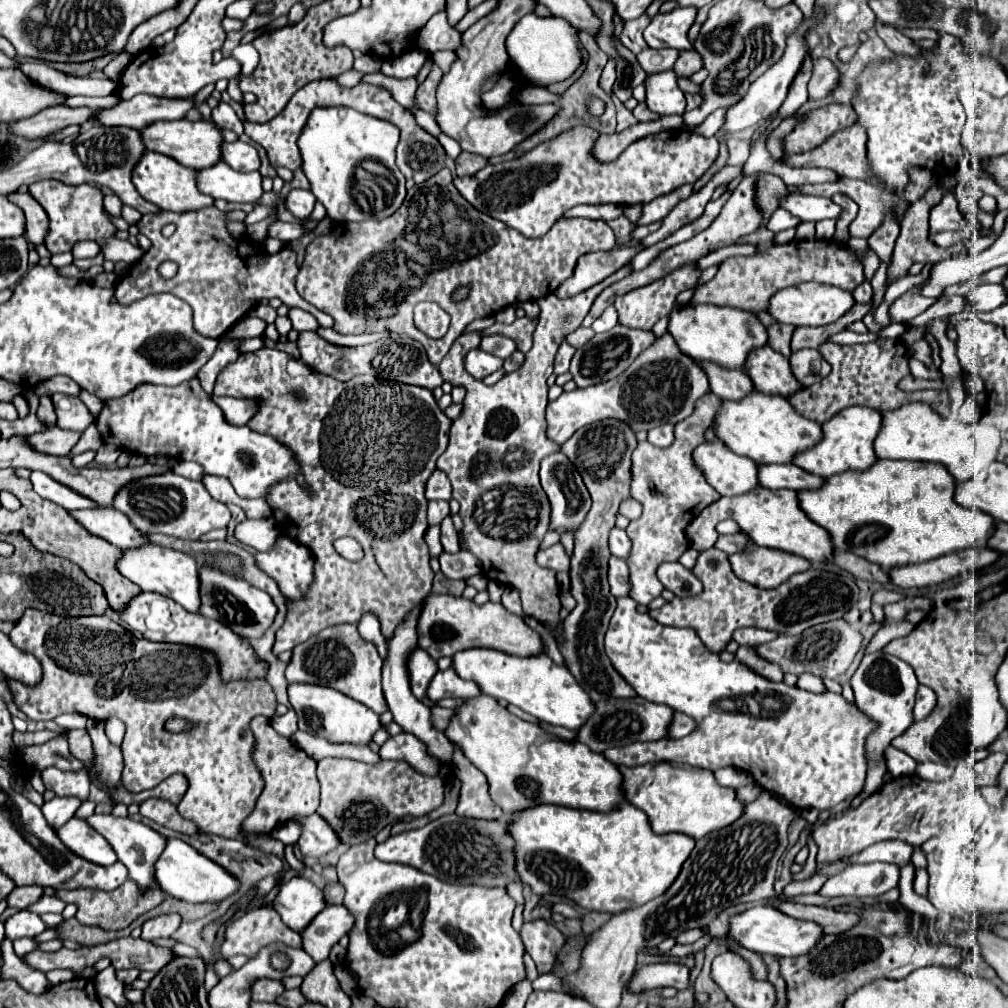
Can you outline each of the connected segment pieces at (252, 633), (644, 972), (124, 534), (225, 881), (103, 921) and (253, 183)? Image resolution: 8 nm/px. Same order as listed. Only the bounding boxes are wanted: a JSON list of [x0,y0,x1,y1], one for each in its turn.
[[199,568,277,640],[627,962,689,994],[71,508,147,550],[155,838,241,904],[55,880,165,930],[197,162,263,204]]

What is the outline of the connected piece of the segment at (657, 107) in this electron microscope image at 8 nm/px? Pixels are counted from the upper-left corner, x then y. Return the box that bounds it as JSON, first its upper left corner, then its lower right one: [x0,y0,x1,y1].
[647,70,685,116]

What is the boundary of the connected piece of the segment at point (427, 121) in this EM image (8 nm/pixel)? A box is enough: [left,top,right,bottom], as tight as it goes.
[415,108,442,137]

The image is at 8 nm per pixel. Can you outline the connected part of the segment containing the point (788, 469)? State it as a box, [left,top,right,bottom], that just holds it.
[761,464,825,492]

